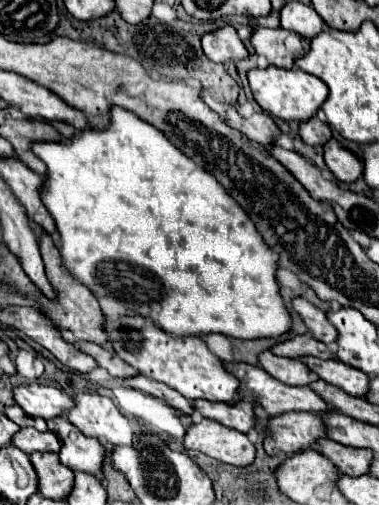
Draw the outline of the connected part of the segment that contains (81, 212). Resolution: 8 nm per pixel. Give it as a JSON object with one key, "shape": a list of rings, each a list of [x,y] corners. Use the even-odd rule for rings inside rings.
{"shape":[[[114,106],[110,110],[110,120],[104,128],[84,128],[76,132],[68,142],[34,142],[32,152],[48,168],[44,186],[40,188],[40,198],[48,208],[48,212],[52,214],[56,230],[60,234],[62,264],[66,272],[78,282],[82,282],[86,288],[90,288],[94,296],[98,298],[112,296],[118,302],[122,302],[124,308],[154,320],[154,324],[158,324],[162,330],[174,336],[202,336],[206,332],[218,332],[232,338],[250,340],[262,336],[280,336],[288,332],[290,316],[286,306],[282,304],[282,298],[278,294],[278,284],[274,280],[278,256],[274,256],[274,252],[264,244],[262,236],[254,228],[254,222],[246,216],[246,212],[238,204],[234,204],[234,200],[226,194],[226,190],[218,184],[218,180],[214,180],[214,176],[210,176],[198,164],[194,164],[194,160],[190,160],[186,154],[178,152],[178,148],[174,148],[170,140],[162,136],[162,132],[158,132],[156,128],[152,128],[132,112]]]}

